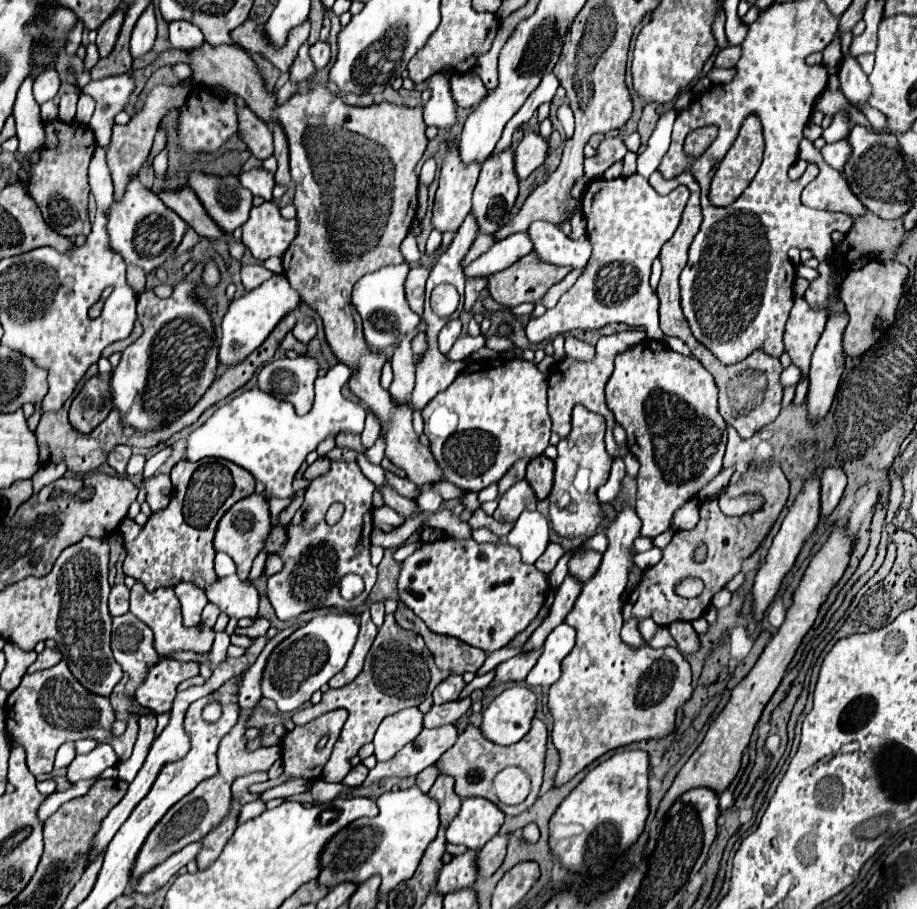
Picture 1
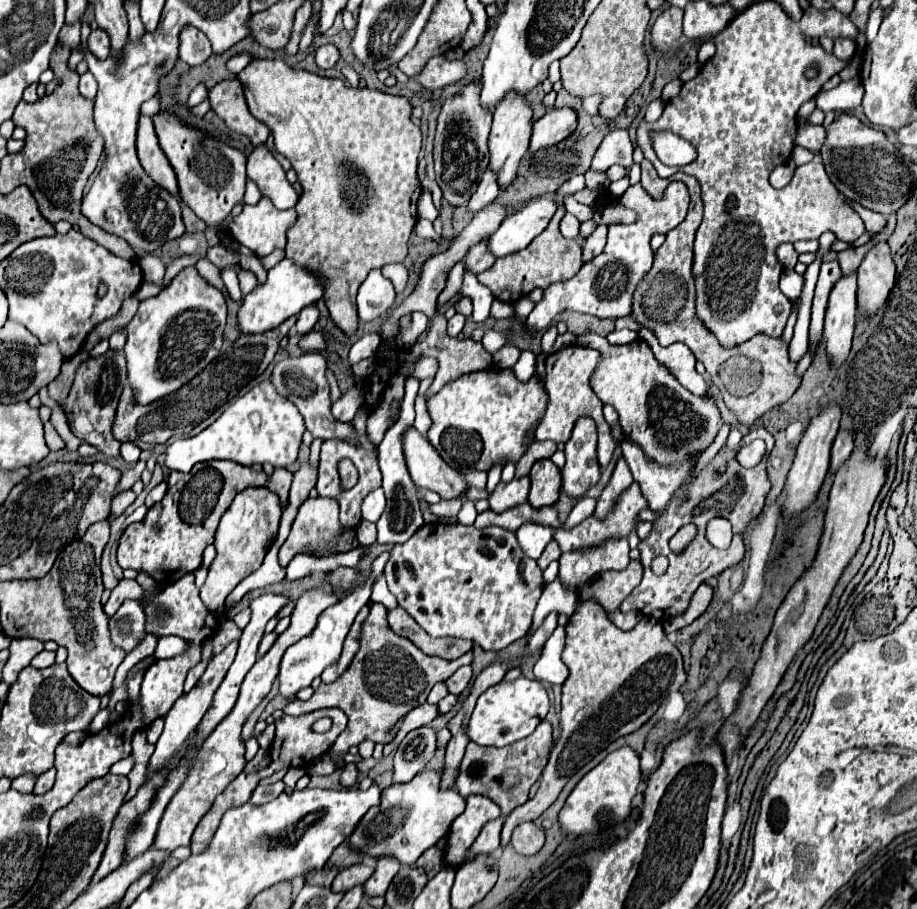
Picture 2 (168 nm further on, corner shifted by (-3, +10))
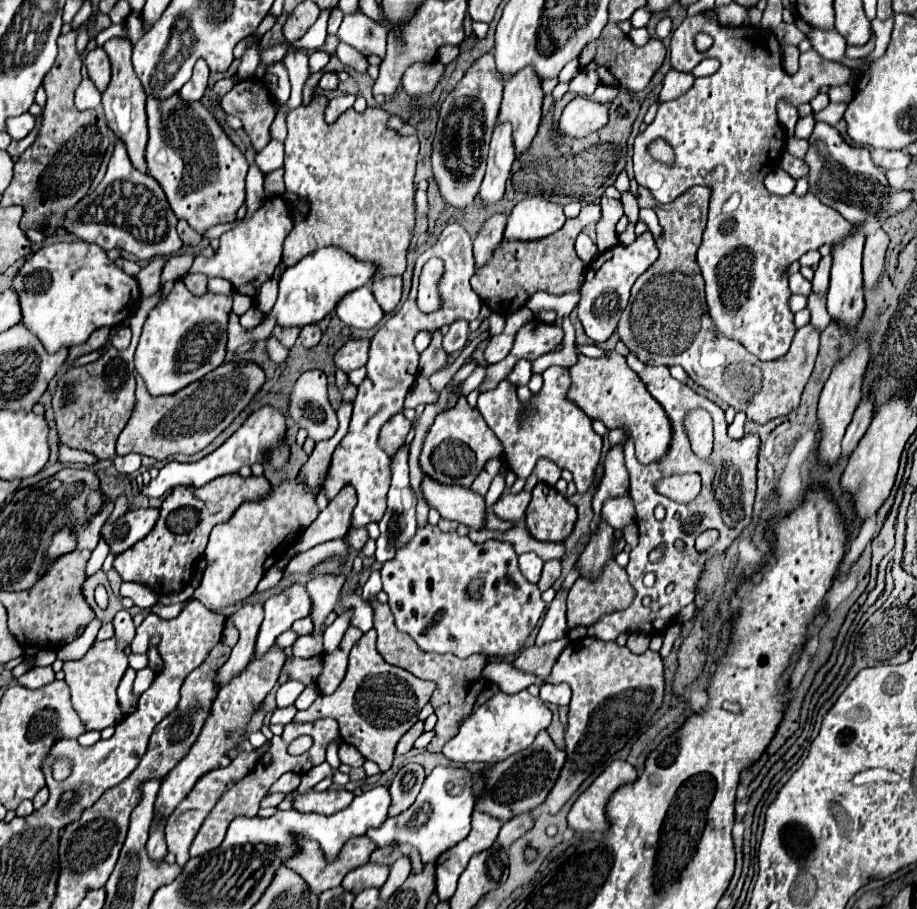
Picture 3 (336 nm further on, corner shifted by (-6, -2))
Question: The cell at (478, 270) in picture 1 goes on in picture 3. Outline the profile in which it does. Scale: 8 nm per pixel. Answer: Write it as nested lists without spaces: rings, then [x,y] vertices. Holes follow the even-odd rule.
[[[542,197],[520,201],[508,215],[504,241],[536,241],[556,233],[566,221],[562,205],[550,203]]]

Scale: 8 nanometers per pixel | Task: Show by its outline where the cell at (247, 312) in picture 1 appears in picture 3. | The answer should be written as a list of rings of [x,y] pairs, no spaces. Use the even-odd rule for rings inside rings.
[[[318,249],[282,273],[276,305],[266,317],[274,317],[280,327],[302,327],[308,323],[318,323],[336,309],[336,301],[340,301],[344,293],[352,293],[352,289],[366,285],[374,273],[376,265],[358,261],[340,249]]]

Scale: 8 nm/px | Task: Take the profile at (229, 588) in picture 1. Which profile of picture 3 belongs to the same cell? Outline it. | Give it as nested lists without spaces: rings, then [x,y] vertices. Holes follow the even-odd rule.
[[[292,585],[280,595],[270,597],[264,603],[264,621],[260,625],[254,655],[264,655],[276,641],[280,633],[292,627],[296,619],[310,615],[310,597],[306,587]]]

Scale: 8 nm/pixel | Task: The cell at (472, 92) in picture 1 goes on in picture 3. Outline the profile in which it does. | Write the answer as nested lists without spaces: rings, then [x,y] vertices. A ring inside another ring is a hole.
[[[440,61],[434,63],[416,63],[410,65],[402,77],[402,87],[410,97],[422,97],[436,89],[438,81],[444,75],[446,65]]]

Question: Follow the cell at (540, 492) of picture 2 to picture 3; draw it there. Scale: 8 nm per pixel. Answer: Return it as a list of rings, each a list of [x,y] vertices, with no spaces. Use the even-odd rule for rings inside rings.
[[[536,485],[526,509],[526,527],[540,541],[564,541],[576,521],[576,507],[550,485]]]

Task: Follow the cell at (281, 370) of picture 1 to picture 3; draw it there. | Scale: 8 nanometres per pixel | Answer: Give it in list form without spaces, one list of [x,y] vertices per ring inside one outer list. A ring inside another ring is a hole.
[[[318,369],[312,371],[304,371],[296,383],[292,385],[290,397],[288,397],[288,415],[292,419],[292,423],[296,423],[300,429],[308,431],[308,437],[314,441],[324,441],[330,439],[336,429],[338,429],[338,419],[336,419],[336,411],[330,405],[328,399],[328,381],[326,375]]]

